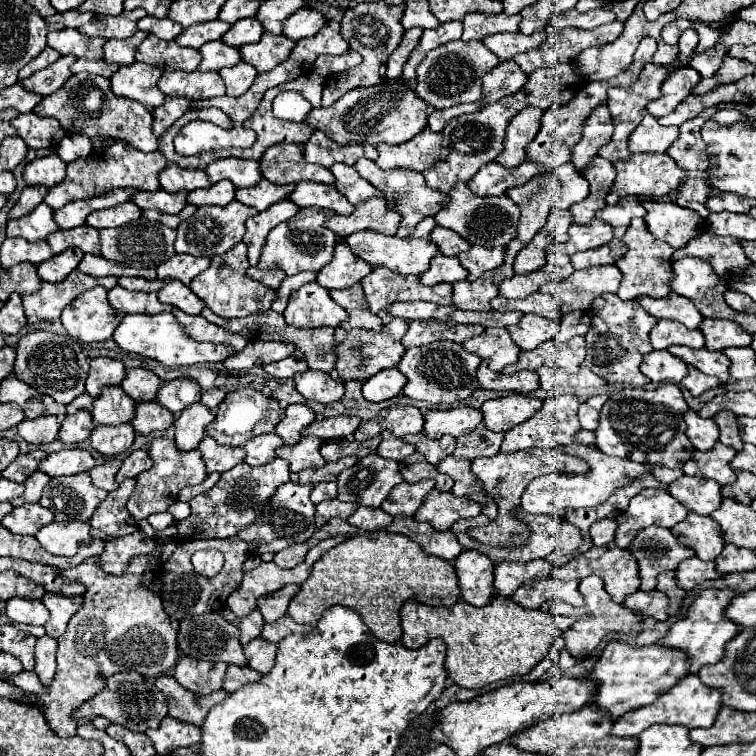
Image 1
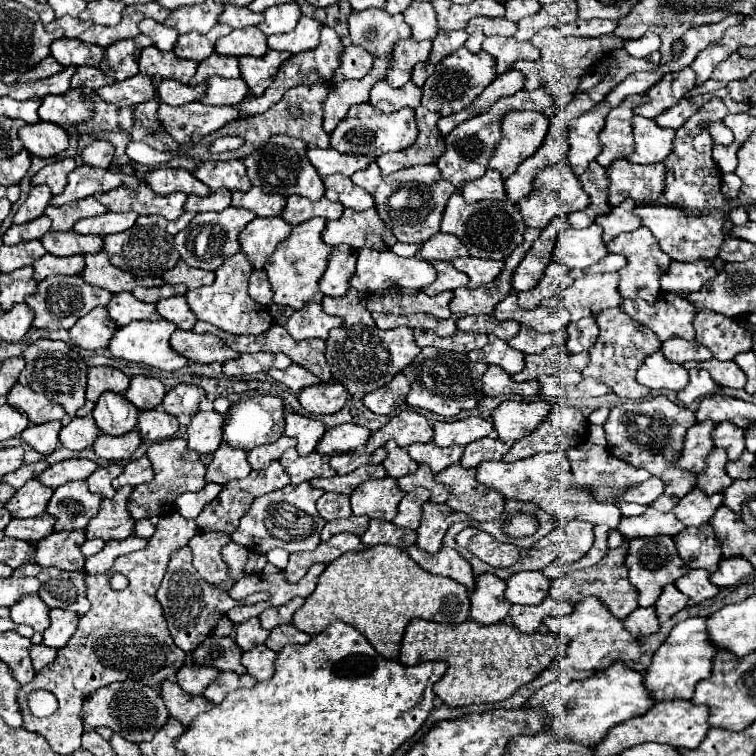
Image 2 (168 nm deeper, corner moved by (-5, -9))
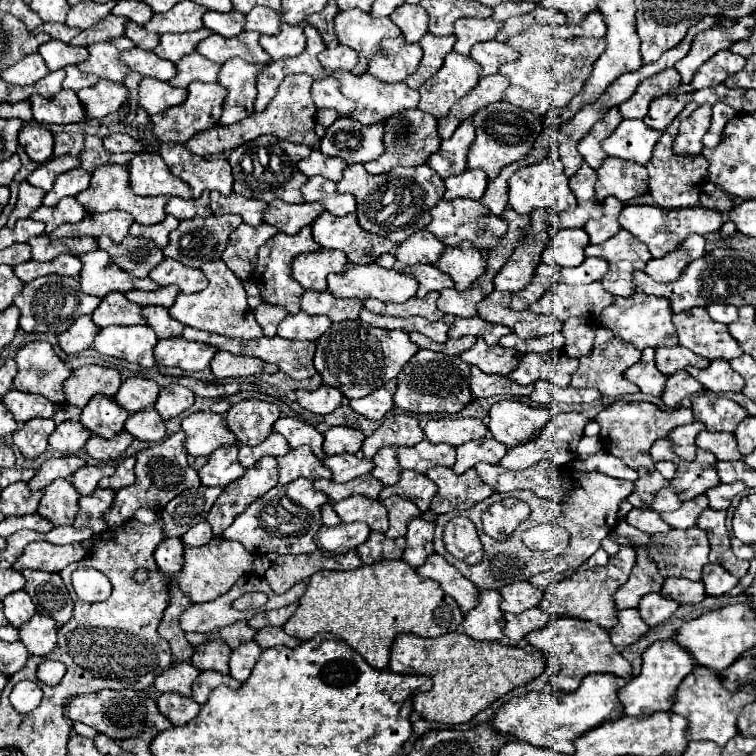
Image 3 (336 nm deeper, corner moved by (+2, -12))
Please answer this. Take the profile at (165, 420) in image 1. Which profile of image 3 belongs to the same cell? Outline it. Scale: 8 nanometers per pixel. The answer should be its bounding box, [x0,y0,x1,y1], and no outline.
[126,408,166,442]

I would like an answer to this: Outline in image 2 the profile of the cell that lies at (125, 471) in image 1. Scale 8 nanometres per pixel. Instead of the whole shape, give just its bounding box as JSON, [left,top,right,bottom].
[113,457,153,489]

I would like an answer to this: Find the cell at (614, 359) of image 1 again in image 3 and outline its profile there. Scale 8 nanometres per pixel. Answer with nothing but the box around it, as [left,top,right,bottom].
[570,328,640,396]

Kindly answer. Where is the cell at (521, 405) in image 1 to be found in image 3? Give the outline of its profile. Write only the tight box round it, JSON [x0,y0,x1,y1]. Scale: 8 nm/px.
[488,400,552,448]

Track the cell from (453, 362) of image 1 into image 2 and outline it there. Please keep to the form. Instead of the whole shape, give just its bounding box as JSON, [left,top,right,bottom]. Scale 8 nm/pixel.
[403,347,485,417]

